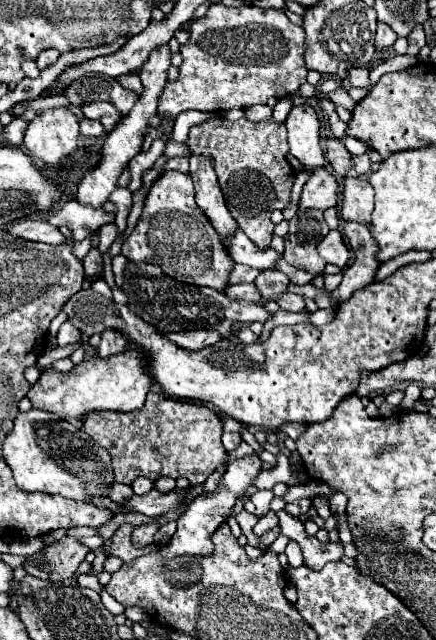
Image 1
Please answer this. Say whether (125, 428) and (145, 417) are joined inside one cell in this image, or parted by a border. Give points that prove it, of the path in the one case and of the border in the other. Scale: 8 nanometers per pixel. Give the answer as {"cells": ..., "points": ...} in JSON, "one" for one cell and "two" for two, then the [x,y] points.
{"cells":"one","points":[[136,425]]}

